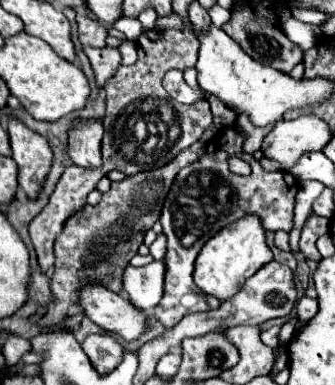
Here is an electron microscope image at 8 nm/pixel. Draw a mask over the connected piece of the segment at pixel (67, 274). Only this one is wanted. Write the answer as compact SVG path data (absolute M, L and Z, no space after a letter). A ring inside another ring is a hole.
M196 142L194 146L182 150L168 166L154 168L148 172L140 172L134 176L126 176L122 182L112 182L110 190L102 194L96 206L84 206L70 220L66 220L64 230L58 234L54 242L56 254L56 272L50 280L52 302L48 306L46 316L38 322L40 328L60 326L68 314L80 310L78 306L78 290L86 286L86 282L98 282L112 292L122 290L122 274L130 264L132 256L138 254L140 244L144 242L146 230L154 226L160 218L162 202L176 178L176 174L196 162L204 154L204 142Z

